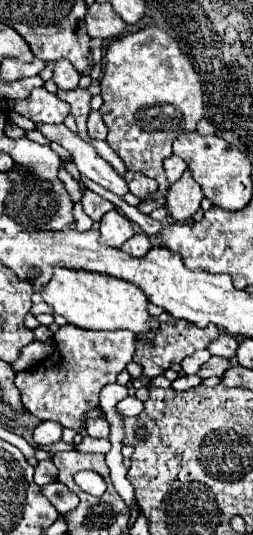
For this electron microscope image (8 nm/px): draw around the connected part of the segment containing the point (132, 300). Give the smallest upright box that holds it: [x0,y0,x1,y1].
[41,269,159,333]

